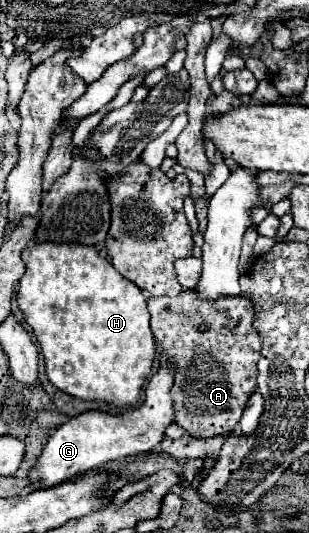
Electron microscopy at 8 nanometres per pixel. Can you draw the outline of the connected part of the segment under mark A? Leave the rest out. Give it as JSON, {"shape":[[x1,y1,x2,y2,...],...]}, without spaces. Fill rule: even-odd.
{"shape":[[187,289,179,297,151,297,147,303,155,341,175,365,175,381,171,387,175,423,193,437,227,437,239,423,249,397,257,389,257,361,261,357,261,337,253,327,253,303,243,295,201,299,197,289],[201,325,205,325,207,329,201,331]]}

